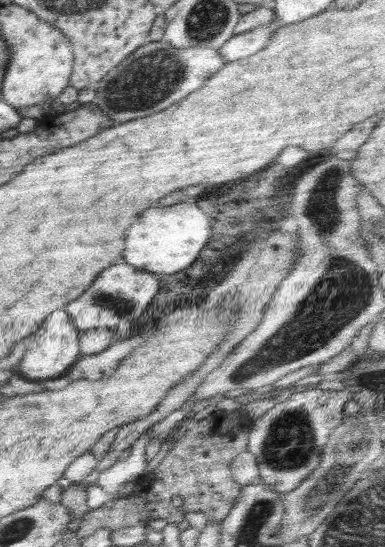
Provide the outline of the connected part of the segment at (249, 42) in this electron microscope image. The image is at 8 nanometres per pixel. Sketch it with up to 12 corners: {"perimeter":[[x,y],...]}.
{"perimeter":[[266,26],[234,35],[219,48],[228,63],[263,50],[280,28]]}

